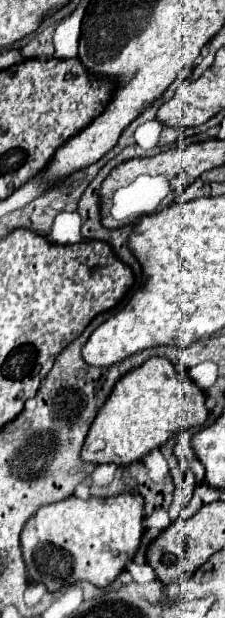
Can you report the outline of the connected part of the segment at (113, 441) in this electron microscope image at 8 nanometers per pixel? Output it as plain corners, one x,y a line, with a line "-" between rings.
150,358
140,368
122,376
106,404
98,410
82,448
82,460
88,464
130,466
148,452
166,444
178,430
202,426
208,420
206,396
188,378
176,372
166,358

